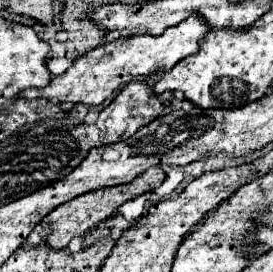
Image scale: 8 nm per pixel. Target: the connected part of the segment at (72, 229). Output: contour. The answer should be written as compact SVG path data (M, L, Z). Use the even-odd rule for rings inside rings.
M153 166L153 168L147 168L143 174L139 174L133 182L129 184L119 184L119 186L109 186L109 188L99 188L95 192L89 192L89 194L83 194L83 196L77 196L65 204L61 204L59 208L55 208L53 212L49 212L49 216L45 216L45 220L41 224L49 224L51 226L51 234L47 238L49 246L51 248L65 248L69 244L69 240L73 236L83 236L85 232L97 228L97 224L101 224L105 218L109 218L117 206L121 206L123 202L139 196L139 194L145 194L145 192L151 192L155 188L159 188L163 184L163 180L167 178L167 174L159 168L159 166Z

